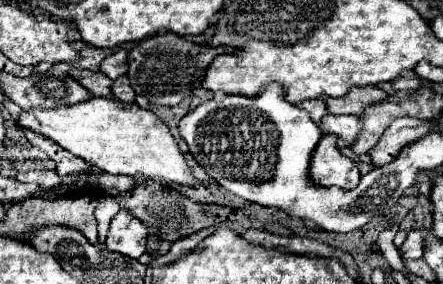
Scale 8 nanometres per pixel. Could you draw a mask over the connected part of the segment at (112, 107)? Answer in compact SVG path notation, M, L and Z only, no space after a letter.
M92 97L90 101L58 105L54 109L32 107L20 113L16 127L22 131L30 129L46 139L52 139L62 149L112 175L142 175L150 179L164 177L166 181L176 181L180 185L196 185L196 179L192 177L192 171L188 169L174 137L170 135L170 129L158 121L152 111L138 107L136 103Z

